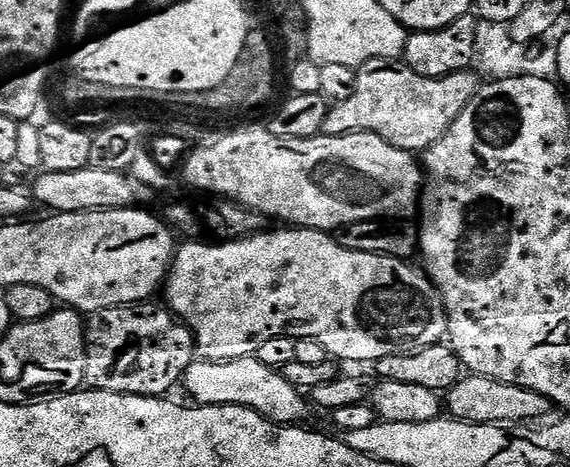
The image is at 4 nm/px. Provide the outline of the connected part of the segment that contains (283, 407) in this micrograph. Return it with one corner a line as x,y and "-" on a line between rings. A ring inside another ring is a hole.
255,356
228,362
196,360
187,369
186,386
195,397
192,399
200,406
247,406
250,410
264,414
269,421
280,424
302,423
309,407
304,391
289,384
289,380
285,380
280,371
261,364

